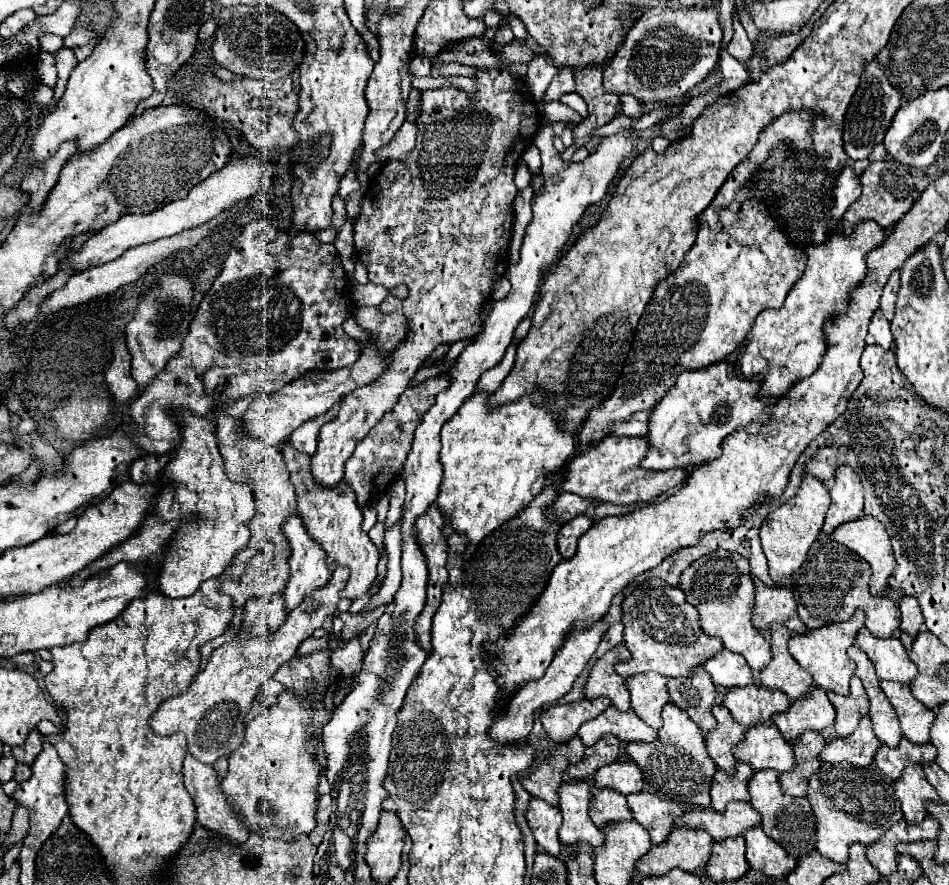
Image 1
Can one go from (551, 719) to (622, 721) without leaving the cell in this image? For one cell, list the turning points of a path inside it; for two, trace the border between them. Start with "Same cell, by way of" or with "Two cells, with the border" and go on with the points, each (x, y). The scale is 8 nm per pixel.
Two cells, with the border (578, 735), (582, 724), (601, 716), (613, 705)

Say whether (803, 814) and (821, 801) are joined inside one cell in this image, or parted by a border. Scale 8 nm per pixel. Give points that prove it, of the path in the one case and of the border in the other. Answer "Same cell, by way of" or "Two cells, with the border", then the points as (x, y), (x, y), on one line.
Two cells, with the border (807, 797), (807, 799), (810, 801), (810, 804), (812, 805), (812, 808), (814, 809), (814, 814), (817, 820), (817, 851)

